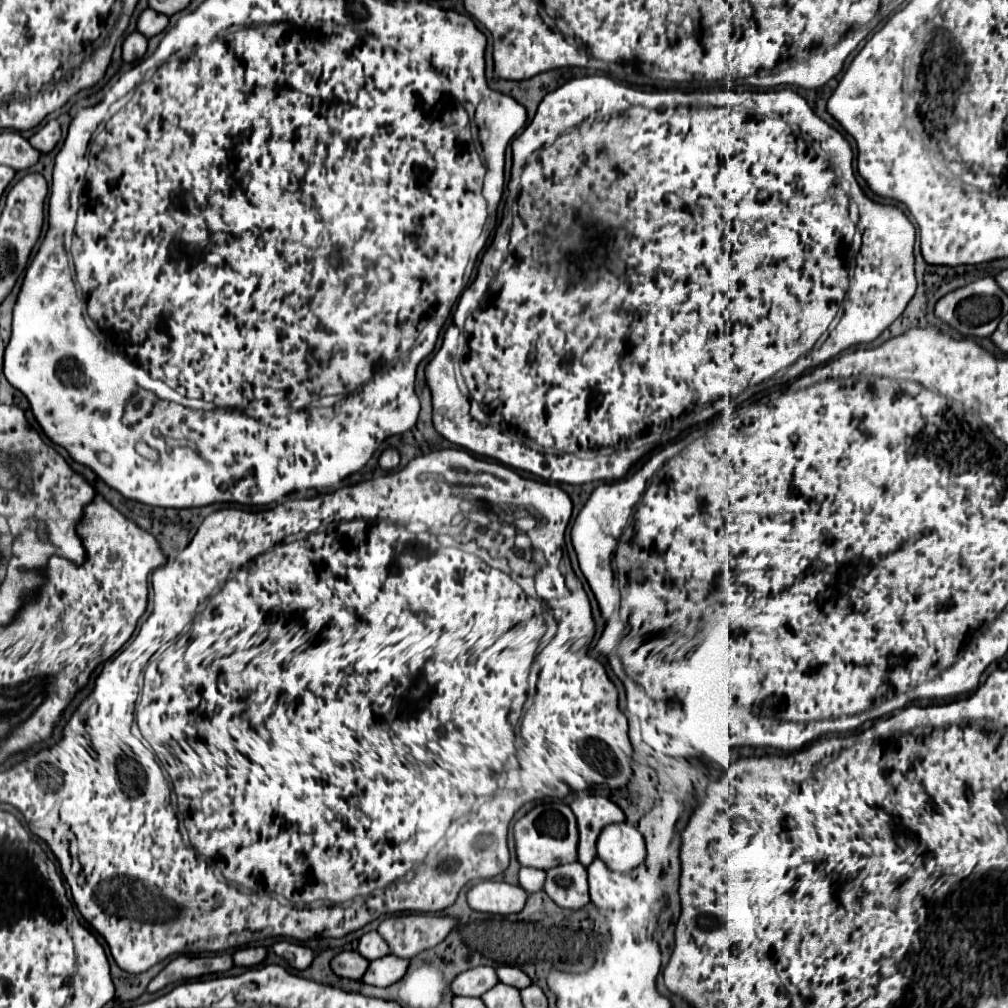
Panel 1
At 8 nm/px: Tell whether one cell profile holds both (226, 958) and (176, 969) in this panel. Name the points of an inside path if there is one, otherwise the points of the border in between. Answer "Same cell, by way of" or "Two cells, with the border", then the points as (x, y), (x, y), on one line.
Same cell, by way of (201, 969)

